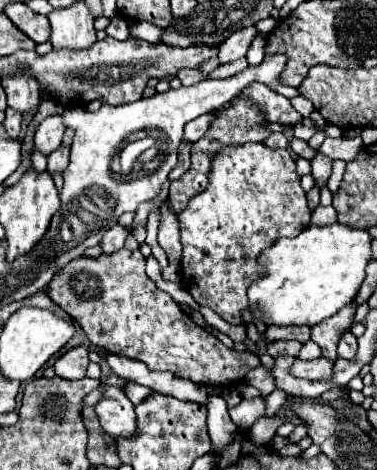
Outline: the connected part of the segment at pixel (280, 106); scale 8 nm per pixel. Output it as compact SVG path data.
M250 84L240 96L258 102L264 108L264 114L266 114L268 122L296 124L296 122L302 120L302 116L292 108L288 98L272 92L270 88L264 88L262 84Z

